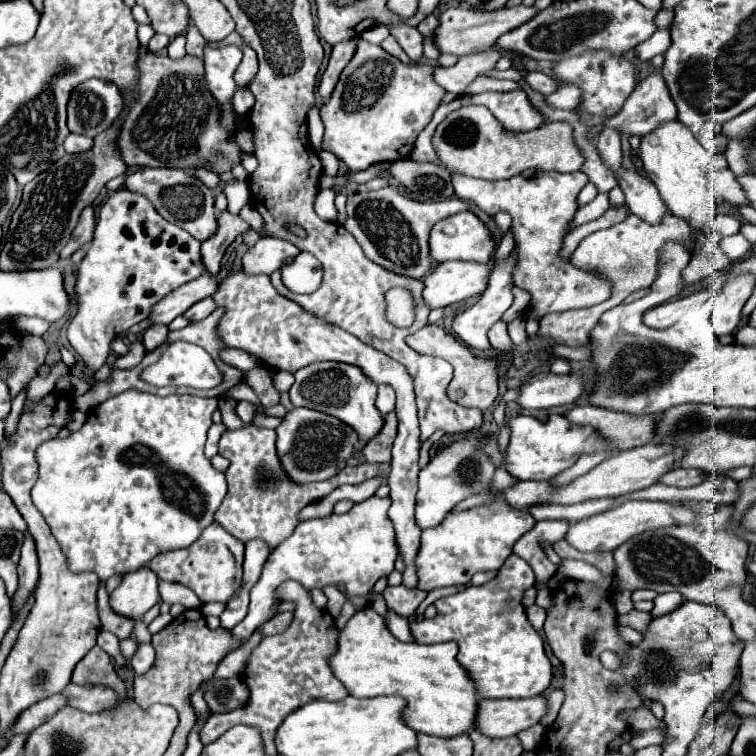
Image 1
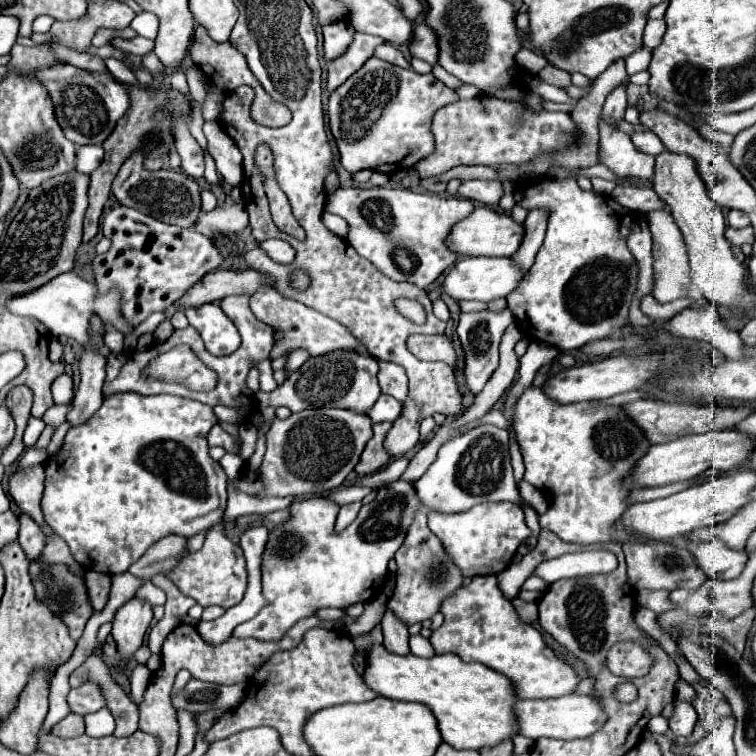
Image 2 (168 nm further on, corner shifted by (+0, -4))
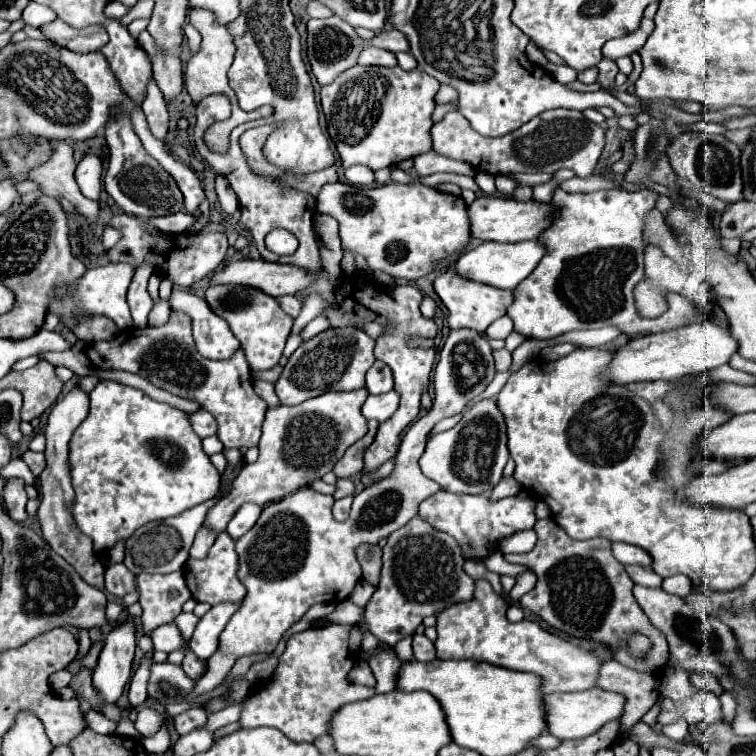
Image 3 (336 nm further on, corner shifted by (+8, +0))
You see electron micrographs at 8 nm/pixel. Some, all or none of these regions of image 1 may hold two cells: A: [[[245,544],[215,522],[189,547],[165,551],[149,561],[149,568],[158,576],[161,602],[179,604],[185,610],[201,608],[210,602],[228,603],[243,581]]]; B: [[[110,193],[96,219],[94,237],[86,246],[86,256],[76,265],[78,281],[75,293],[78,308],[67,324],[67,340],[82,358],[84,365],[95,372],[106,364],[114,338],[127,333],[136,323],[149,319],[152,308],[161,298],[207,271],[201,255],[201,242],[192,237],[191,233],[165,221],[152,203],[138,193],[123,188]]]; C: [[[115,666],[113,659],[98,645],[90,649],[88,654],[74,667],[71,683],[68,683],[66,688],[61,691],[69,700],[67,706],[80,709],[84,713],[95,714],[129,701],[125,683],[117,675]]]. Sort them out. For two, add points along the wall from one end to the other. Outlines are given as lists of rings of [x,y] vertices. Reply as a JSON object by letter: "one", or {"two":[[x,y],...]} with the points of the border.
{"A":{"two":[[159,580],[170,580],[184,584],[203,603]]},"B":"one","C":{"two":[[71,683],[109,687],[116,694],[117,705]]}}

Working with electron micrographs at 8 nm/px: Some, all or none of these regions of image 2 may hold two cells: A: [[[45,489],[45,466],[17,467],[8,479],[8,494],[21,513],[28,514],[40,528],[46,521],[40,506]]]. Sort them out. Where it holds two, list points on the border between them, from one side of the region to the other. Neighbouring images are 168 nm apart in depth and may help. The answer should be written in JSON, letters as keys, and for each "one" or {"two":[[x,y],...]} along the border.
{"A":"one"}

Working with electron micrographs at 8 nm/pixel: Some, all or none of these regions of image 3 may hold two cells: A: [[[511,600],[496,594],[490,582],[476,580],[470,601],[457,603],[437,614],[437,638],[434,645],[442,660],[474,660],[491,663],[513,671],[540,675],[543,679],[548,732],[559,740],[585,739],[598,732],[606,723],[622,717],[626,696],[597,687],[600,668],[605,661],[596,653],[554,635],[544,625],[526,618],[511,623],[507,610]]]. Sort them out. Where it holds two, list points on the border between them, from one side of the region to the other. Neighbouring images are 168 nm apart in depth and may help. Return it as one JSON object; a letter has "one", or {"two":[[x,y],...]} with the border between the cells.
{"A":{"two":[[596,686],[585,690],[554,691],[547,694]]}}

